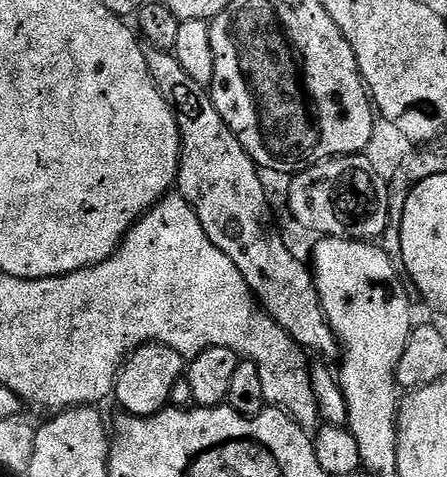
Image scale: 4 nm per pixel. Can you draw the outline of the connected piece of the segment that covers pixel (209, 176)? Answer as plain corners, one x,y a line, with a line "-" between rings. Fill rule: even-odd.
148,45
144,47
144,56
150,77
172,106
178,121
180,168
175,190
188,202
190,209
194,209
206,237
238,265
238,273
242,273
259,306
272,320
305,352
317,351
335,360
342,348
322,309
309,264
296,259
283,237
268,224
268,191
264,188
265,176
261,168
248,156
246,149
242,149
226,121
222,121
222,113
214,109
209,88
193,81
171,51

